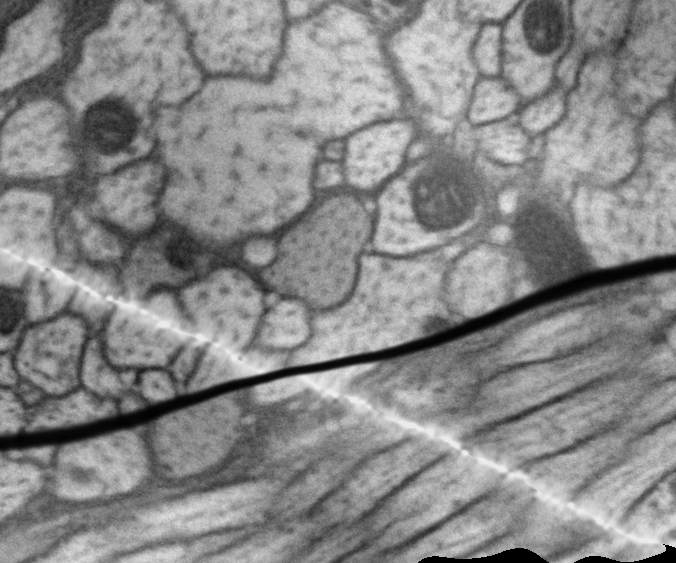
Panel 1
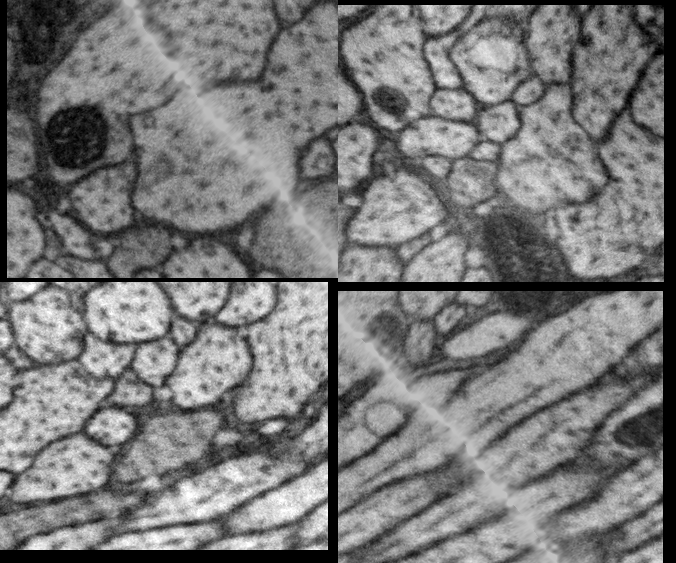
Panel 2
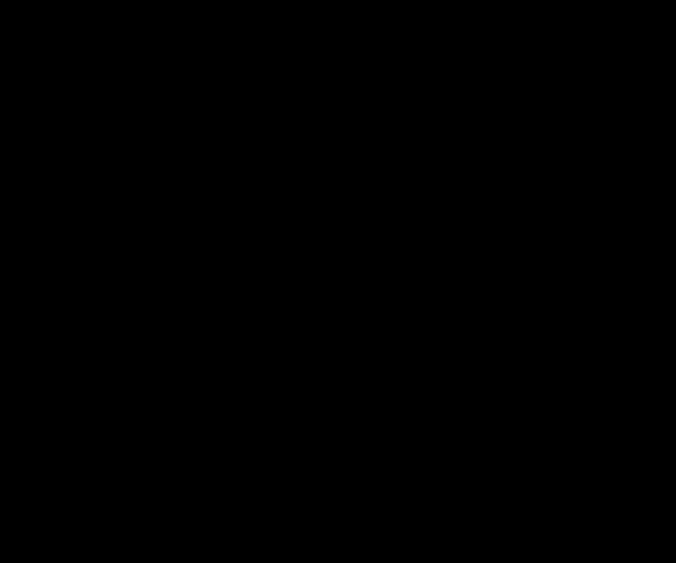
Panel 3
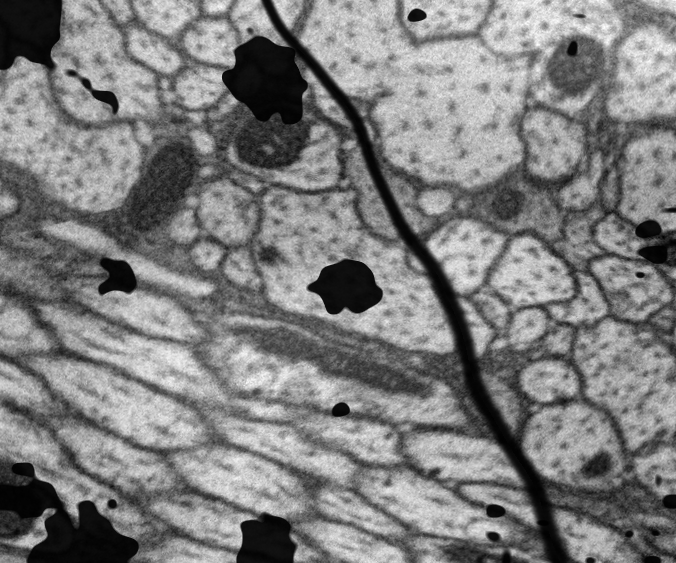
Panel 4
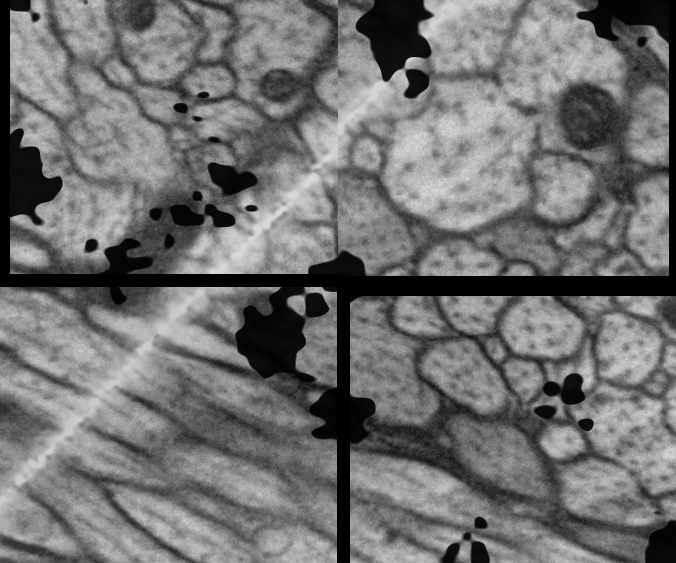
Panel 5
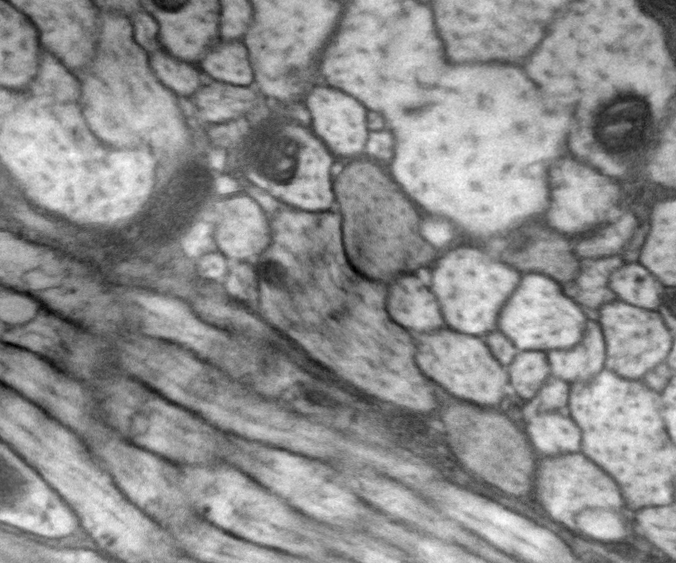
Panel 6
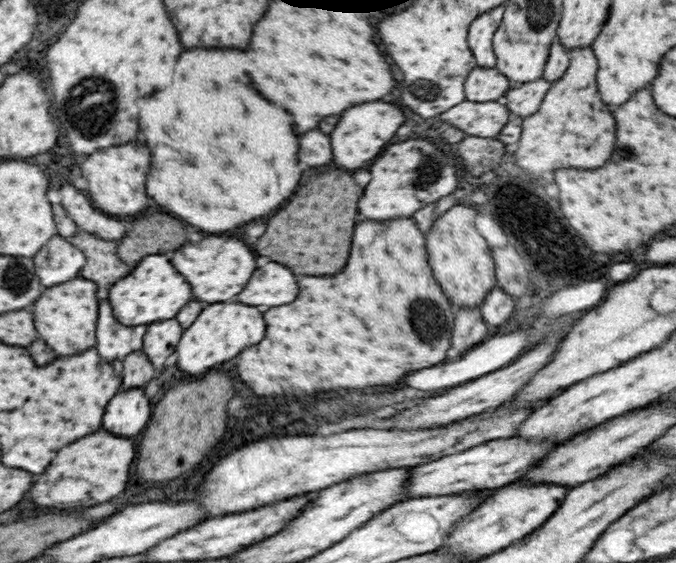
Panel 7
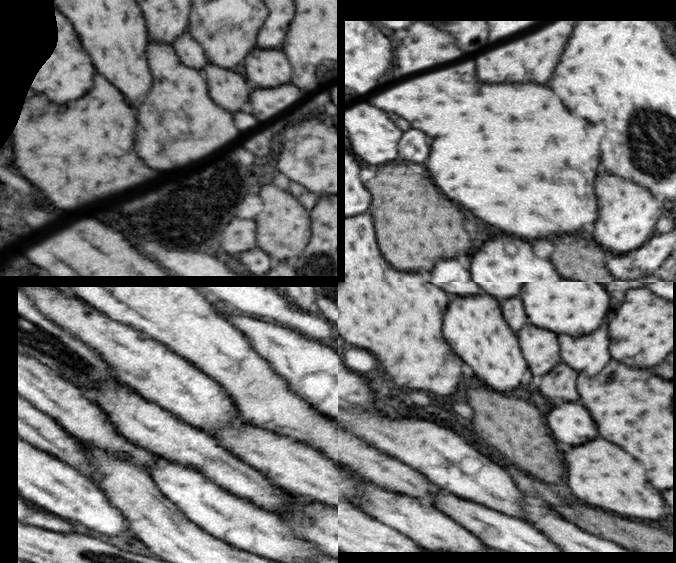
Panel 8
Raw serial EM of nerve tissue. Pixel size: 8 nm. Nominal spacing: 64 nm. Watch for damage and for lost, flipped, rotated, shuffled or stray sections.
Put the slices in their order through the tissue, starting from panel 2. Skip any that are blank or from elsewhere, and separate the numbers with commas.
2, 8, 5, 7, 6, 1, 4

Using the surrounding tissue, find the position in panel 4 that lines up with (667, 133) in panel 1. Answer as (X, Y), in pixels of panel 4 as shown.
(25, 78)

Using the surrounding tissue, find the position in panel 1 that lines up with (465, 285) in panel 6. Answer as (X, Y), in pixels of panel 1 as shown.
(228, 304)

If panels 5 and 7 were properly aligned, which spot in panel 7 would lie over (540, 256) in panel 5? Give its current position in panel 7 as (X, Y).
(134, 250)

